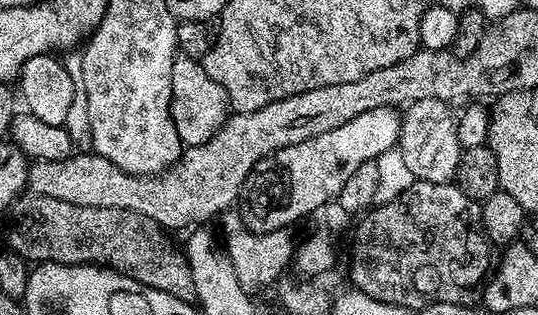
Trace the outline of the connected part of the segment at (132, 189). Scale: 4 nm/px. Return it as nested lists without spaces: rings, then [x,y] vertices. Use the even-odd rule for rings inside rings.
[[[423,48],[409,58],[397,62],[393,66],[385,66],[381,70],[373,70],[373,74],[365,74],[357,82],[341,82],[337,86],[321,86],[317,90],[302,92],[289,98],[281,98],[269,102],[261,110],[252,112],[235,112],[215,136],[201,145],[184,147],[183,155],[176,164],[157,172],[154,176],[134,176],[121,170],[109,162],[104,156],[88,154],[78,156],[72,154],[66,160],[37,160],[29,168],[29,188],[36,196],[57,198],[61,202],[73,202],[77,206],[93,206],[94,208],[110,208],[120,213],[135,212],[147,220],[159,225],[164,230],[170,228],[187,228],[203,226],[223,214],[232,207],[231,204],[240,199],[243,184],[249,174],[267,156],[272,156],[285,146],[293,146],[297,142],[305,142],[317,134],[325,134],[329,130],[337,130],[337,126],[345,126],[345,122],[353,122],[357,114],[365,114],[365,110],[377,110],[392,106],[408,106],[419,99],[441,99],[453,102],[458,96],[467,96],[470,92],[479,92],[483,88],[483,68],[474,64],[474,59],[459,59],[451,50],[438,52]]]

